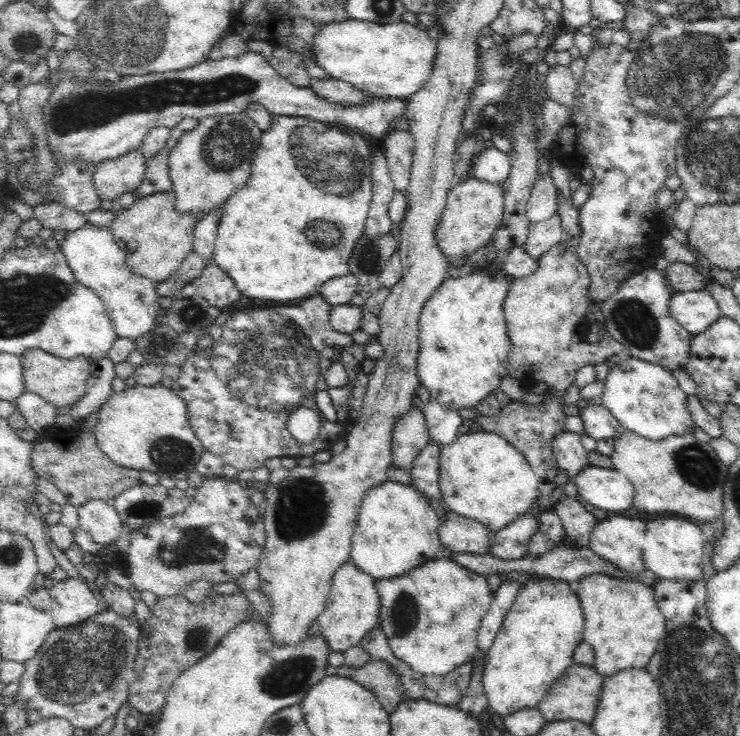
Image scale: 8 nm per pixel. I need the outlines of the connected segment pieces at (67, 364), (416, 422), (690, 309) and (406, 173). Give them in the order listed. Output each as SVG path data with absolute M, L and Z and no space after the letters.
M32 348L20 356L23 365L23 383L28 392L32 392L49 402L54 408L73 405L87 390L87 378L91 364L82 356L72 360L63 360L51 353Z
M414 405L410 412L400 416L392 428L392 462L396 468L408 470L412 460L429 443L427 421L421 405Z
M707 290L674 292L668 310L676 324L692 335L704 332L720 318L720 308Z
M393 131L386 134L381 143L388 161L390 176L397 191L408 188L415 140L409 131Z

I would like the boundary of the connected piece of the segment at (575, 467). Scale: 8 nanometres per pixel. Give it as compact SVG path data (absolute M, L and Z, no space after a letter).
M566 430L559 432L551 440L551 449L558 466L571 474L571 480L578 471L582 471L589 465L587 463L587 450L581 443L582 438L582 434Z

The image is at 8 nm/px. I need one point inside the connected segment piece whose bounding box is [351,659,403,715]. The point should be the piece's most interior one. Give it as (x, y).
(377, 676)

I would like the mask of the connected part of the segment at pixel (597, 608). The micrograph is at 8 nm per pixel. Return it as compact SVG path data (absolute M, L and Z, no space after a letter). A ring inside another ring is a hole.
M589 573L575 589L583 609L583 640L594 651L591 667L603 677L624 669L646 669L665 631L663 613L655 603L654 588L638 580Z

